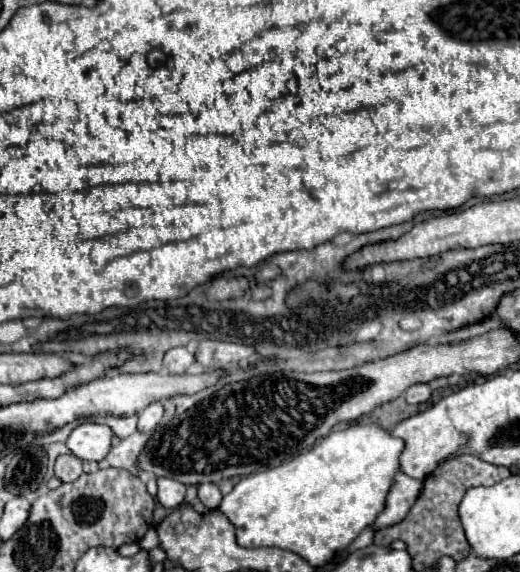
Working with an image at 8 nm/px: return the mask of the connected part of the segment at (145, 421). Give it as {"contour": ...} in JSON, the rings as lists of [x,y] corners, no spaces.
{"contour":[[[162,401],[150,403],[150,407],[146,407],[138,413],[138,431],[154,431],[158,421],[162,419],[162,413],[164,413]]]}

